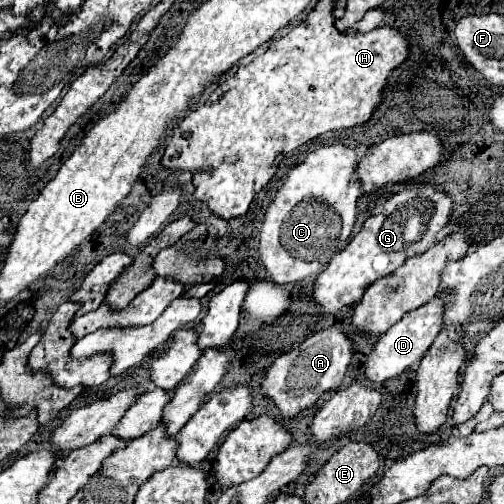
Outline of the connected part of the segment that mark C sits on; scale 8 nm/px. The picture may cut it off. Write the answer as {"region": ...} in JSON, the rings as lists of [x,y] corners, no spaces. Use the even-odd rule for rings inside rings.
{"region":[[[320,147],[286,175],[260,231],[260,257],[274,283],[296,283],[318,275],[336,253],[346,249],[356,221],[356,201],[362,191],[358,183],[352,183],[356,159],[358,155],[350,147]]]}

